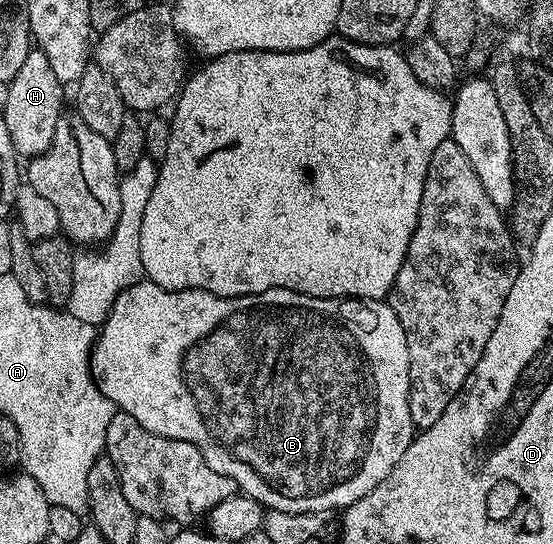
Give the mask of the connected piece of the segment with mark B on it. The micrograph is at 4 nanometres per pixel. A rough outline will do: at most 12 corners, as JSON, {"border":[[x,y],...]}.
{"border":[[150,281],[91,352],[242,494],[346,509],[401,461],[390,302]]}

